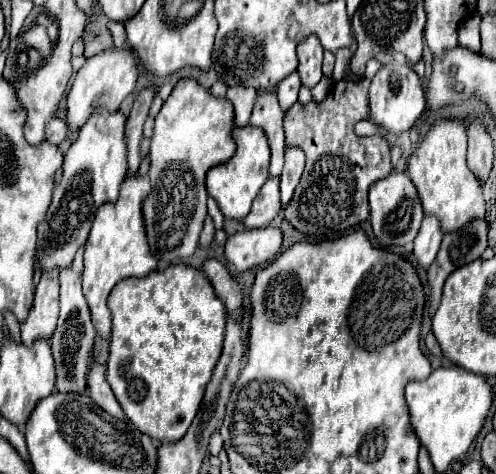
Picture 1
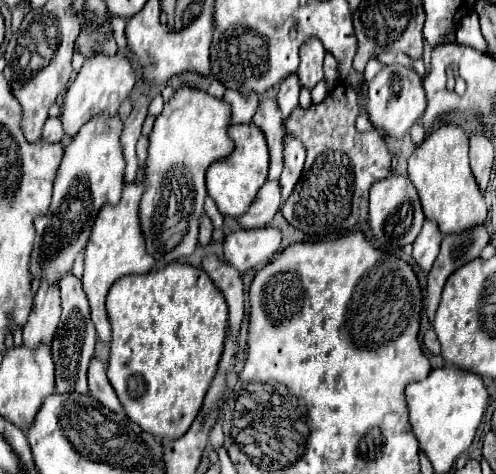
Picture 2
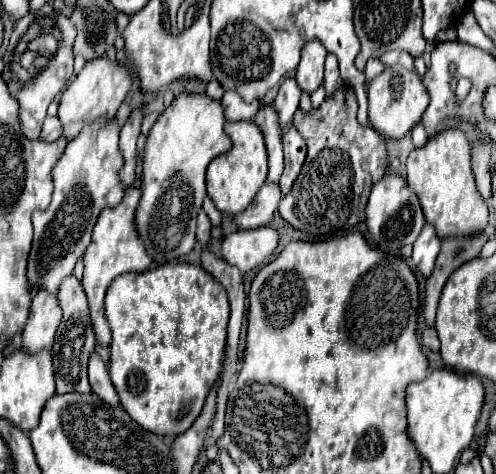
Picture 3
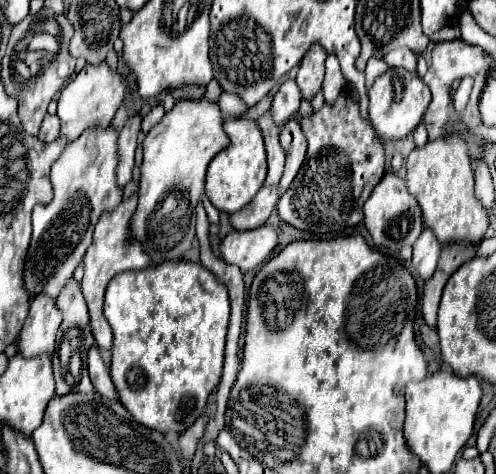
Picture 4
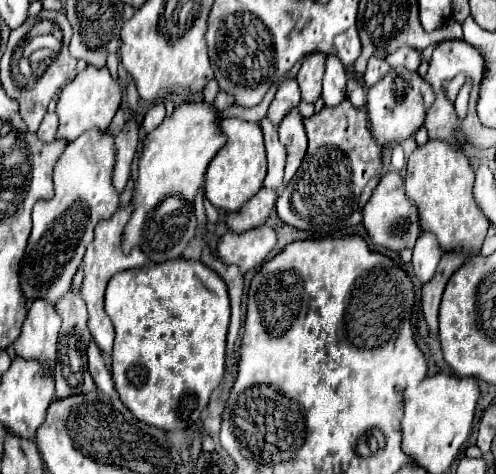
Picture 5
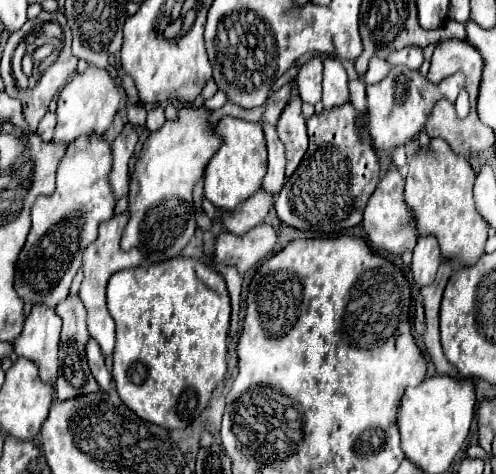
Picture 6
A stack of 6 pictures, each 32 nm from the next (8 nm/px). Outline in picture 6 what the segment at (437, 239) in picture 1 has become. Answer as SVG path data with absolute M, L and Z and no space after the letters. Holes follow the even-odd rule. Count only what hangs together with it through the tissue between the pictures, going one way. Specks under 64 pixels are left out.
M420 236L416 242L416 248L414 248L412 264L410 264L414 280L420 286L430 284L436 276L440 262L442 262L442 254L436 244L436 238L434 236Z

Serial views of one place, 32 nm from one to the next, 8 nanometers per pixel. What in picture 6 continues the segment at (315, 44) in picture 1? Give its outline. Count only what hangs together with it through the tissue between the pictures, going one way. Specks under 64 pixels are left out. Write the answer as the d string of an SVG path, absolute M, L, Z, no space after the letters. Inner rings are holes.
M314 56L300 66L296 82L298 82L302 102L308 102L308 104L320 102L320 98L322 98L322 70L324 70L324 66L322 66L320 56Z

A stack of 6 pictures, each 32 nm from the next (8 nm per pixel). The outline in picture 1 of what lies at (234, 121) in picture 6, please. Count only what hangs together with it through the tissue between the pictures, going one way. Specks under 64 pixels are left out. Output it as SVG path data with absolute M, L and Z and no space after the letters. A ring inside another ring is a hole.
M244 126L244 128L234 128L232 132L238 148L232 160L226 164L220 164L220 168L212 168L206 176L206 188L208 194L218 202L222 214L226 218L242 220L248 216L252 200L260 192L262 184L268 180L268 166L270 166L270 148L268 148L268 138L260 128Z

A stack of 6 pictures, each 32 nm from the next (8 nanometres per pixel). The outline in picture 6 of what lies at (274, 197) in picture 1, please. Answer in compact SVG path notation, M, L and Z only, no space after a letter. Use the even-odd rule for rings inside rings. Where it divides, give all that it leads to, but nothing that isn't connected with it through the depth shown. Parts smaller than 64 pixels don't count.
M258 190L244 204L240 204L240 208L236 208L232 212L224 212L222 224L232 234L244 234L244 232L252 230L254 226L262 224L272 206L274 206L274 194Z

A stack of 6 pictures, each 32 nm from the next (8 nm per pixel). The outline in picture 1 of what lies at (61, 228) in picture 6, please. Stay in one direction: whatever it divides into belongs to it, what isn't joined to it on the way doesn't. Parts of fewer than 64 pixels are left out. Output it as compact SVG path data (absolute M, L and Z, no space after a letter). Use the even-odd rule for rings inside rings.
M96 108L64 156L62 182L54 188L46 220L38 228L36 264L40 270L70 266L76 250L88 238L96 208L104 202L114 202L118 196L120 180L128 170L126 152L126 116L122 110L110 112L108 108Z

